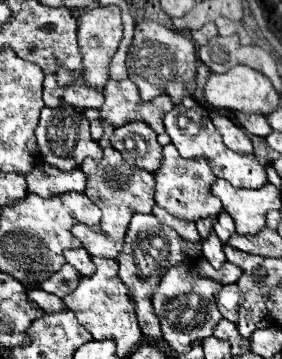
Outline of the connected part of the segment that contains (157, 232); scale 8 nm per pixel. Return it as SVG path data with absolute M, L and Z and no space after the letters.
M136 214L130 222L130 228L126 232L126 244L124 252L118 256L118 266L120 266L120 280L126 284L130 290L130 300L136 310L136 320L142 330L142 334L148 340L162 340L160 334L160 322L152 312L152 294L156 292L162 276L174 266L184 260L196 260L200 256L200 242L188 244L186 240L180 240L176 232L170 232L170 228L164 228L152 214Z

